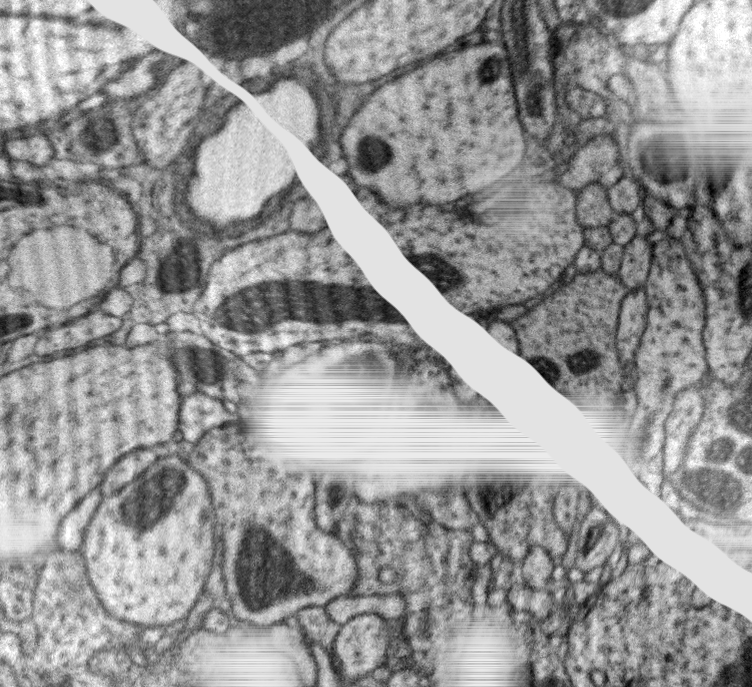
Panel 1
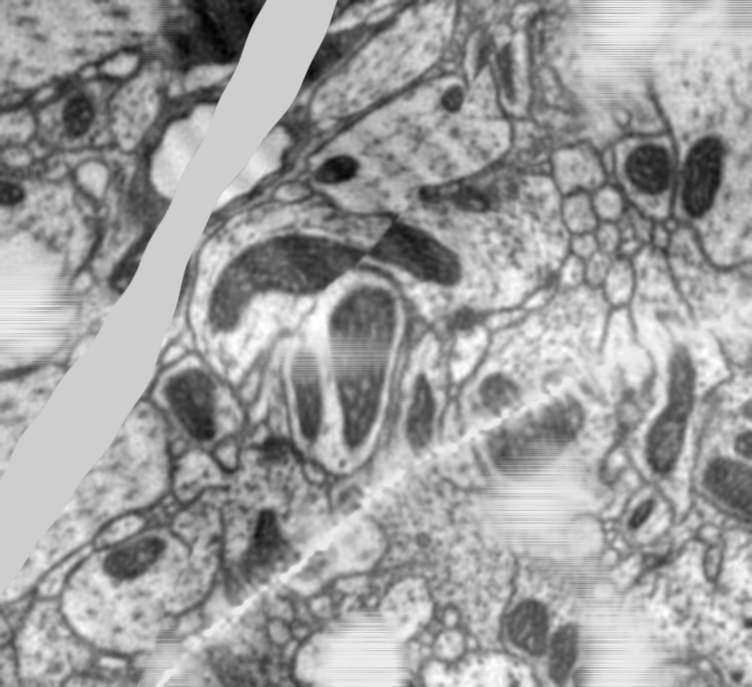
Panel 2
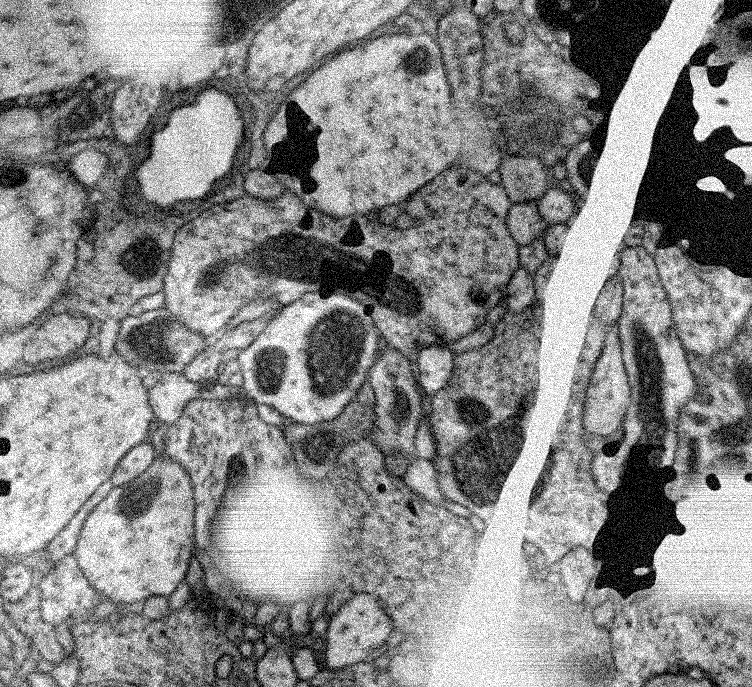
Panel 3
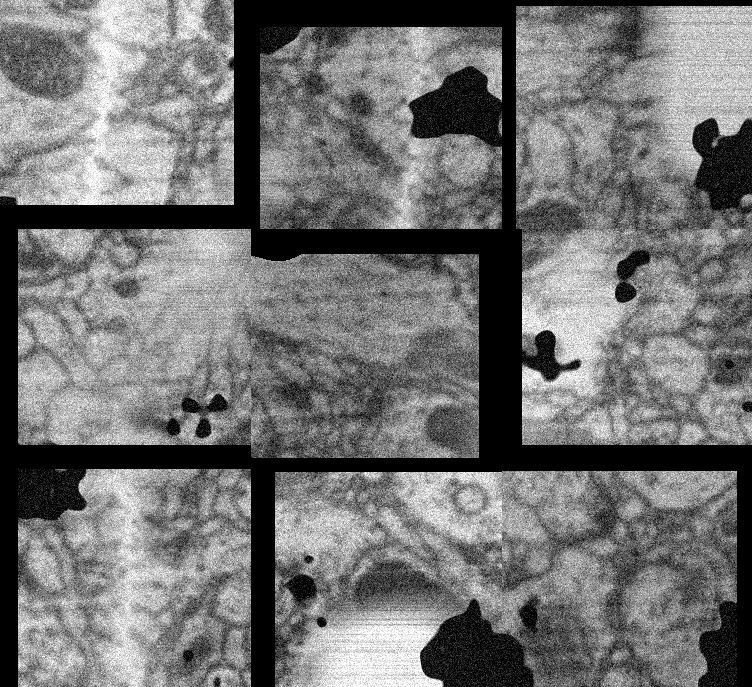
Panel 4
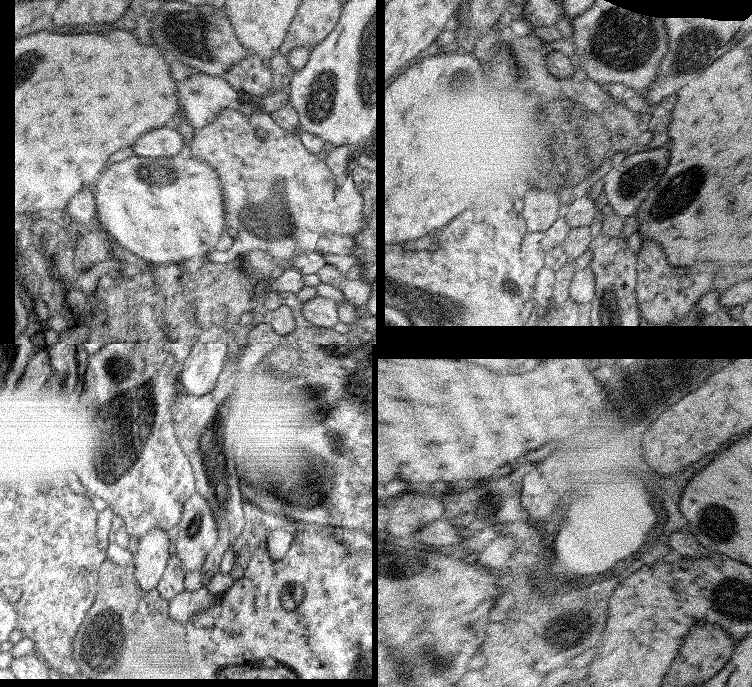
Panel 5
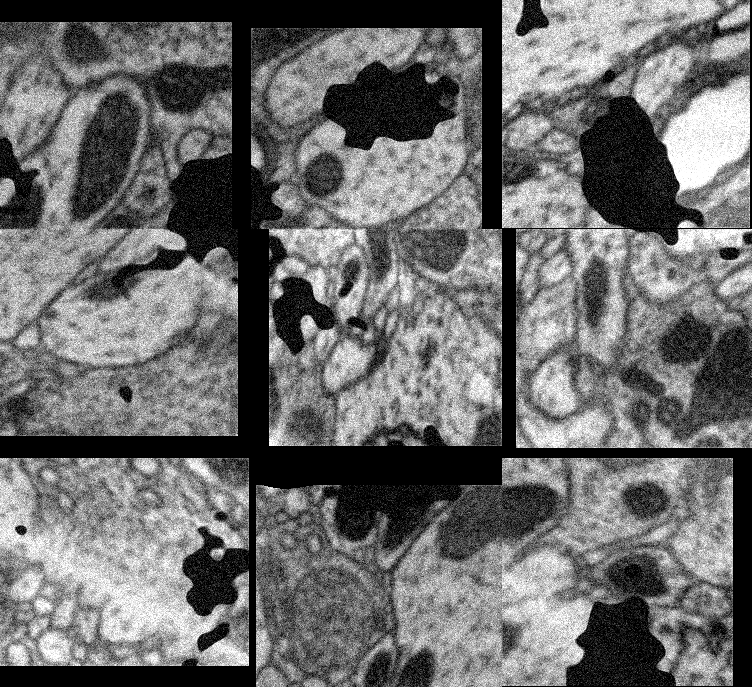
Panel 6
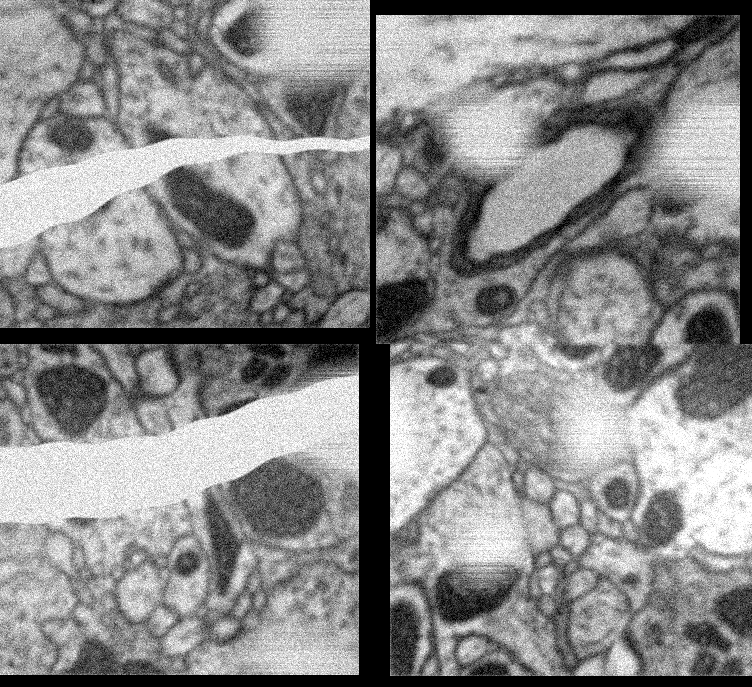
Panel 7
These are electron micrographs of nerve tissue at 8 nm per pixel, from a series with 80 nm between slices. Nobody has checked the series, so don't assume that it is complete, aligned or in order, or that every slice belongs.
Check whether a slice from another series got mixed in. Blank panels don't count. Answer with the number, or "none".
4

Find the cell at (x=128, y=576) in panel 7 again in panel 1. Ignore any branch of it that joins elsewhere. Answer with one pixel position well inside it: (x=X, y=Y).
(x=537, y=570)

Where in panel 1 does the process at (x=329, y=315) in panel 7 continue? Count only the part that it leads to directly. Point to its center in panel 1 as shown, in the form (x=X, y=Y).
(x=361, y=646)

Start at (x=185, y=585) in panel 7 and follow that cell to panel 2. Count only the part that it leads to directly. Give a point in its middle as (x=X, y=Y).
(x=646, y=517)

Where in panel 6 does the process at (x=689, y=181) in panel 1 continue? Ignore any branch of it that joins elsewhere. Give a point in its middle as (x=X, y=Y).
(x=374, y=676)

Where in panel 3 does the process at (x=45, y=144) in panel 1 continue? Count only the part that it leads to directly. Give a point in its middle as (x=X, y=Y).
(x=14, y=124)

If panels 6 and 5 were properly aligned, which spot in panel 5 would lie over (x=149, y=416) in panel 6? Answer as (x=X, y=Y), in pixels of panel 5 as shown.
(x=177, y=317)

